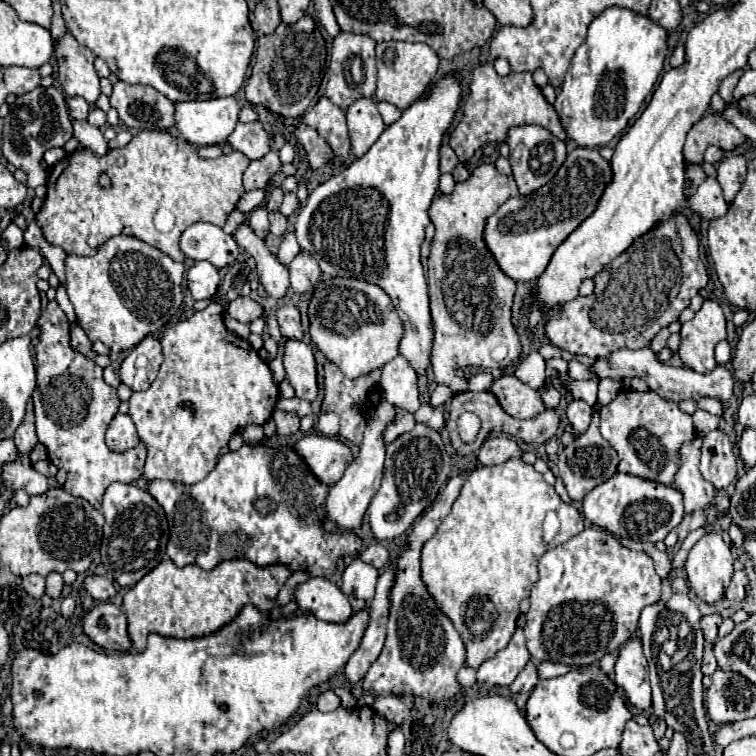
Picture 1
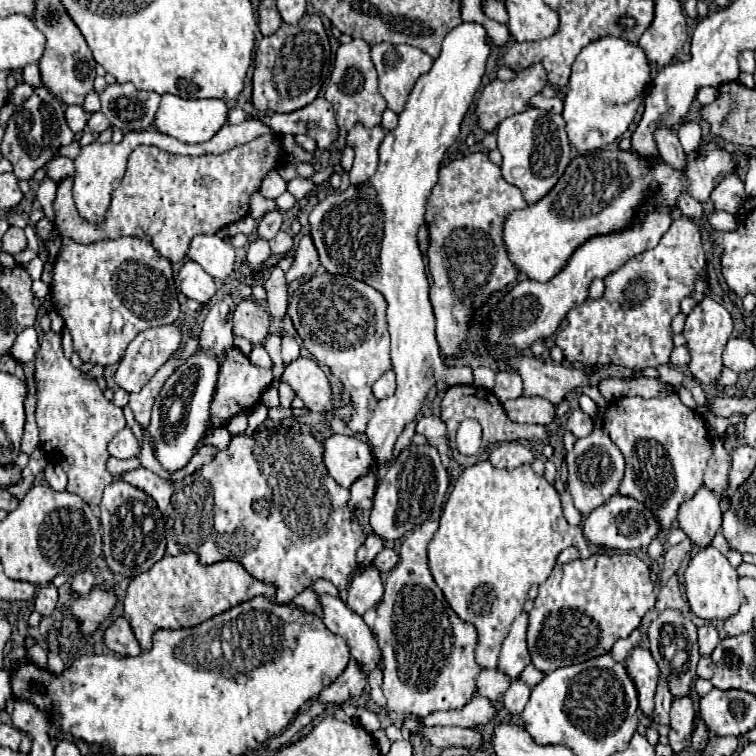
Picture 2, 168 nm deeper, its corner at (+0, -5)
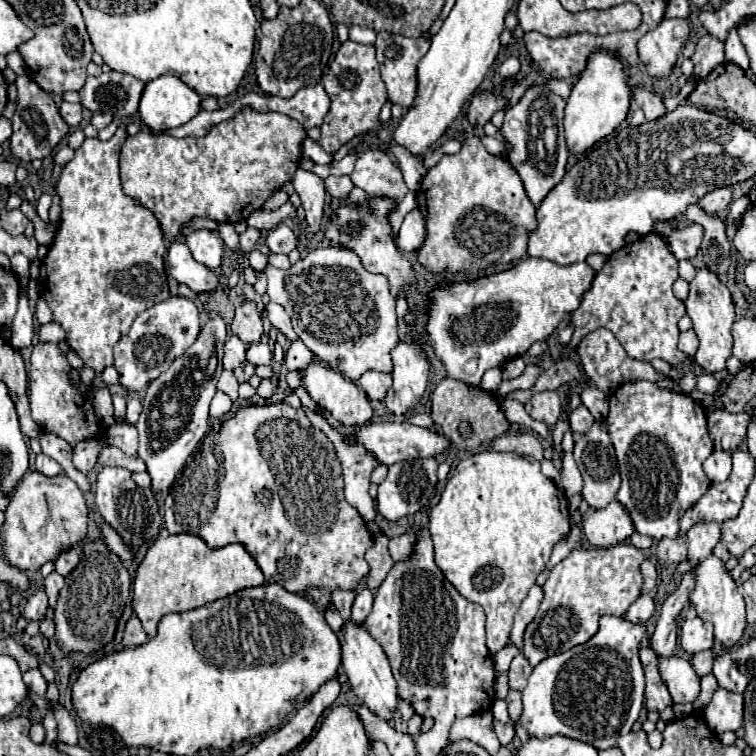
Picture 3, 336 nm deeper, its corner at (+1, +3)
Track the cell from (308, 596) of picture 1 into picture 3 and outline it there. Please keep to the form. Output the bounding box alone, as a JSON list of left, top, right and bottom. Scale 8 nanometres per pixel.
[341,619,397,719]

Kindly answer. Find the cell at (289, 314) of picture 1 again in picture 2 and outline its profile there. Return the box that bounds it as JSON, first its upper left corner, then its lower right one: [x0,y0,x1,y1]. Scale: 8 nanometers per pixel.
[282,335,300,365]

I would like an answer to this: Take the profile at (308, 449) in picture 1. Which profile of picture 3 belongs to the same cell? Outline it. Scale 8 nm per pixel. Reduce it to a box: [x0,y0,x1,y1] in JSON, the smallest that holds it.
[351,423,451,465]

